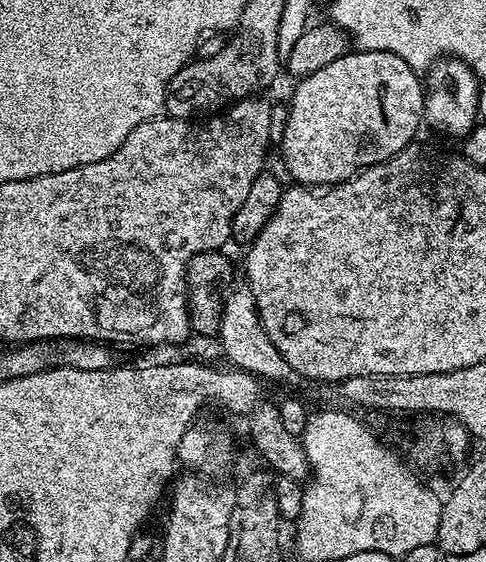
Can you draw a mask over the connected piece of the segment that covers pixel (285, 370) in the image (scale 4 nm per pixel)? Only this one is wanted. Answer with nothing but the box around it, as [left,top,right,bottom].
[218,281,304,386]

